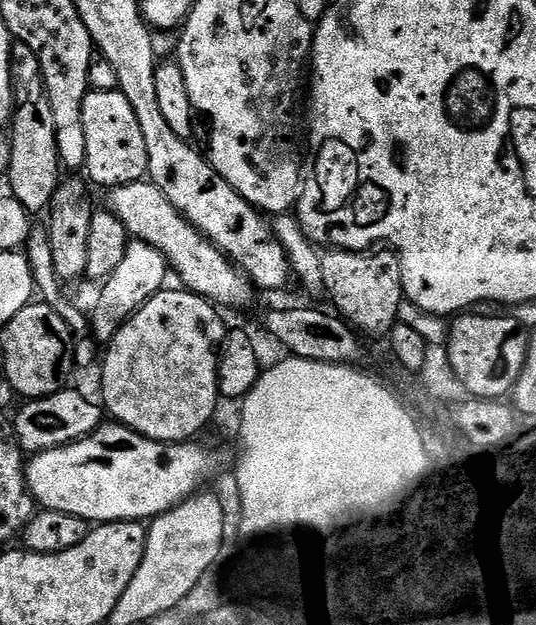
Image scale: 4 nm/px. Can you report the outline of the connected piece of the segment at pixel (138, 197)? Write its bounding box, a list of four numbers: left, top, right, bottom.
[109,181,256,308]

